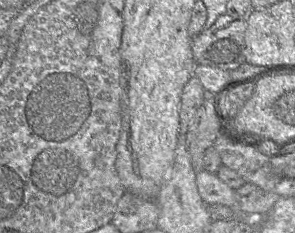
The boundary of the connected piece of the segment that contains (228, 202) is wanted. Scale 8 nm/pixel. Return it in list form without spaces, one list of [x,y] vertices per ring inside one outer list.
[[[197,171],[195,180],[199,195],[206,205],[225,205],[235,213],[235,217],[249,217],[241,211],[236,190],[221,181],[215,173]]]

